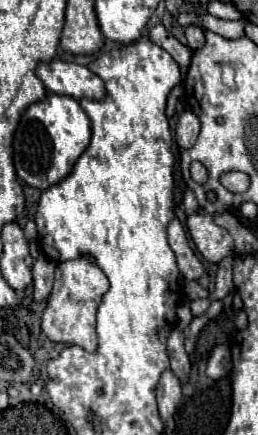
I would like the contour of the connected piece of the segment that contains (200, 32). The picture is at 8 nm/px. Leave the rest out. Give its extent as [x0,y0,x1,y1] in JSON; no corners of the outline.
[185,24,205,50]

